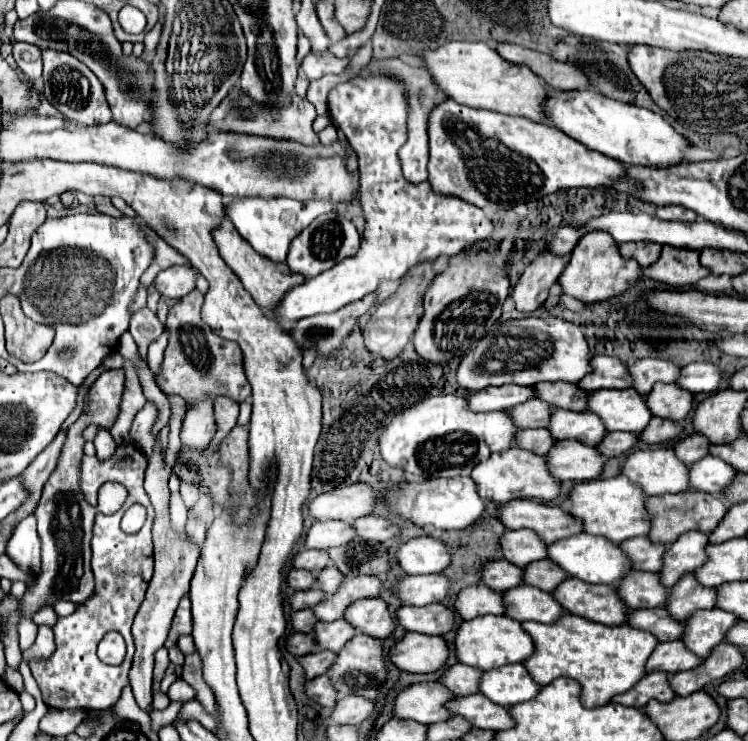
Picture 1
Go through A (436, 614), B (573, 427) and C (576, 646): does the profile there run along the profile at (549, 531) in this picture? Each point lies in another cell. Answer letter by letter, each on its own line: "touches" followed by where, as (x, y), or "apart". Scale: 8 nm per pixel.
A: apart
B: apart
C: apart

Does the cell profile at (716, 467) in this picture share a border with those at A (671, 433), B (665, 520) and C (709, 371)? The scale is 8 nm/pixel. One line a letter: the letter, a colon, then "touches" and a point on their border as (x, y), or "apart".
A: apart
B: touches (708, 492)
C: apart

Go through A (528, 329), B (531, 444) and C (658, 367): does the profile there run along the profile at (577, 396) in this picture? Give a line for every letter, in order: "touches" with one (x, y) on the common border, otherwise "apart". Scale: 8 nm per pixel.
A: touches (556, 381)
B: apart
C: apart

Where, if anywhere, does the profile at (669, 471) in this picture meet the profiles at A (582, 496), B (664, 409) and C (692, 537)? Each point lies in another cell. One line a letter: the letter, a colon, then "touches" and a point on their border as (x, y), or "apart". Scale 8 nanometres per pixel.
A: touches (635, 483)
B: apart
C: apart

